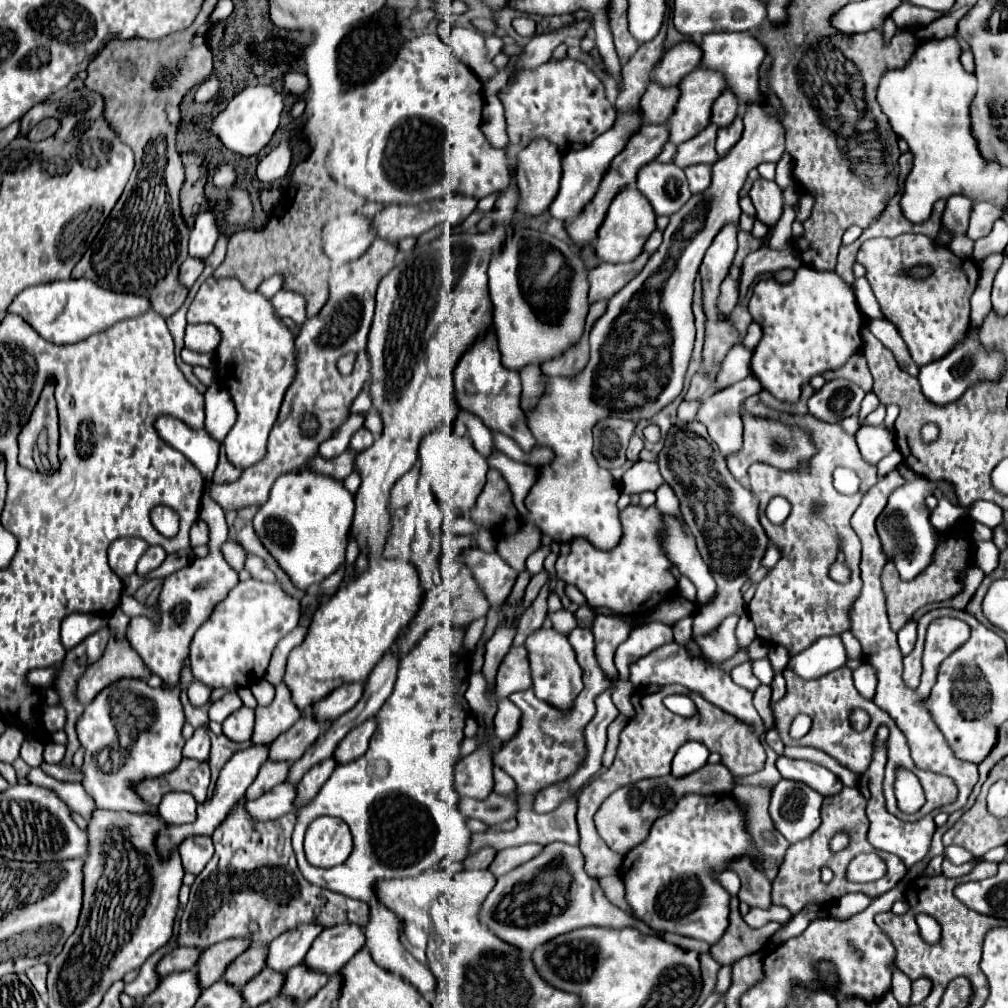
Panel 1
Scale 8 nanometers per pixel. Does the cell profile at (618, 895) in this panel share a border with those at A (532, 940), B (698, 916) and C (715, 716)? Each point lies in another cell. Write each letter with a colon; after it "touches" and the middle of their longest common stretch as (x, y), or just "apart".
A: touches (612, 902)
B: touches (625, 894)
C: touches (608, 875)

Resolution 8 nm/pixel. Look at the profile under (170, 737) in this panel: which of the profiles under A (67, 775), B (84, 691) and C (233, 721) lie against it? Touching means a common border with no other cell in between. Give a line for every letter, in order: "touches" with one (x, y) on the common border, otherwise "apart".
A: touches (83, 774)
B: touches (115, 683)
C: apart

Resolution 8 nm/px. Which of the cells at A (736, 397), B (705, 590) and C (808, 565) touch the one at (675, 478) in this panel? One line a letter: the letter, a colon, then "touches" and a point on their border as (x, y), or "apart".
A: touches (711, 438)
B: touches (707, 566)
C: touches (763, 528)

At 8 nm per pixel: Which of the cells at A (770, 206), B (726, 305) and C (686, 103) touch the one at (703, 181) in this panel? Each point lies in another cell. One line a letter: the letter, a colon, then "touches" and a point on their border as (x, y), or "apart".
A: apart
B: apart
C: apart

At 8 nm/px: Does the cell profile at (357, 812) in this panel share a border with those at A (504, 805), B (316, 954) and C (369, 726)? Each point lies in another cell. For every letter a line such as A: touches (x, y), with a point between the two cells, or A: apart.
A: touches (460, 809)
B: touches (365, 936)
C: touches (368, 744)

